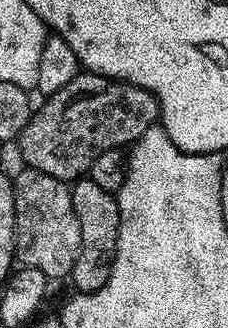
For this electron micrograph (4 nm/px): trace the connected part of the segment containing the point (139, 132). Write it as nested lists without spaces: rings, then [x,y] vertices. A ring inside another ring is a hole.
[[[80,73],[57,93],[46,96],[42,100],[43,108],[32,114],[29,125],[21,132],[17,140],[19,155],[32,171],[49,173],[49,177],[57,177],[64,181],[75,181],[86,176],[91,170],[93,161],[101,157],[109,149],[126,148],[133,145],[147,132],[156,126],[160,118],[159,102],[145,89],[135,87],[132,83],[122,83],[120,79],[110,79],[94,73]]]

